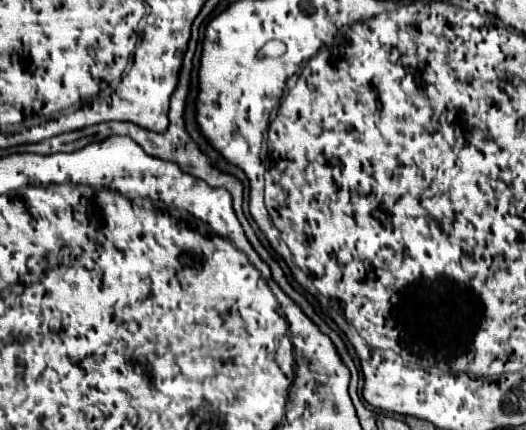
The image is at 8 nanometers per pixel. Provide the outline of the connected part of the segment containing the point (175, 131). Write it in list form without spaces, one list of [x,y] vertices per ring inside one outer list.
[[[181,72],[181,76],[179,76],[179,84],[177,84],[177,88],[175,88],[175,92],[173,92],[173,96],[171,96],[171,106],[169,106],[169,128],[163,132],[163,134],[157,134],[157,132],[151,132],[151,130],[147,130],[147,128],[143,128],[143,126],[137,126],[137,124],[131,124],[131,122],[109,122],[109,134],[125,134],[125,136],[131,136],[147,154],[151,154],[151,156],[159,156],[159,158],[163,158],[163,160],[171,160],[171,162],[175,162],[183,172],[187,172],[187,174],[191,174],[191,176],[195,176],[195,178],[201,178],[201,180],[205,180],[207,184],[211,184],[211,186],[223,186],[231,196],[233,196],[233,210],[235,210],[235,214],[237,214],[237,218],[239,218],[239,222],[241,222],[241,226],[243,226],[243,230],[245,230],[245,236],[247,236],[247,240],[251,242],[251,246],[255,248],[255,252],[261,256],[261,260],[265,260],[267,262],[267,266],[271,268],[271,278],[283,288],[283,292],[287,294],[287,296],[291,296],[301,308],[303,308],[303,312],[319,326],[319,330],[323,332],[323,334],[327,334],[331,340],[333,340],[333,344],[335,344],[335,348],[337,348],[337,352],[339,352],[339,356],[341,356],[341,360],[345,362],[345,366],[349,368],[353,362],[353,358],[349,356],[349,352],[347,352],[347,346],[345,346],[345,342],[341,340],[341,336],[337,334],[337,332],[333,332],[319,316],[317,316],[317,312],[315,312],[315,308],[305,300],[305,296],[303,294],[297,294],[297,290],[287,282],[287,278],[285,278],[285,274],[283,274],[283,270],[281,270],[281,266],[277,264],[277,260],[271,256],[271,252],[269,250],[265,250],[263,248],[263,244],[259,242],[259,238],[255,236],[255,230],[251,228],[251,224],[249,224],[249,220],[245,218],[245,214],[243,214],[243,210],[241,210],[241,202],[243,202],[243,184],[237,180],[237,178],[233,178],[233,176],[227,176],[227,174],[223,174],[223,172],[219,172],[219,170],[215,170],[211,164],[209,164],[209,160],[207,160],[207,156],[197,148],[197,144],[191,140],[191,136],[187,134],[187,130],[185,130],[185,124],[183,124],[183,110],[185,110],[185,98],[187,98],[187,92],[189,92],[189,74],[187,72]]]

